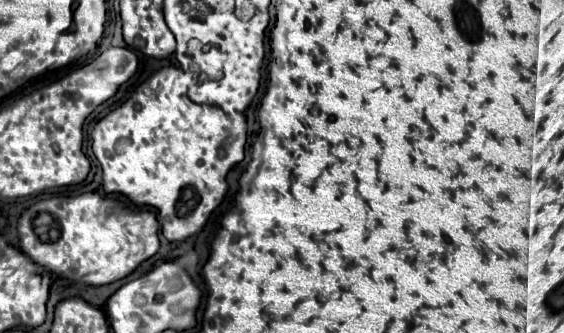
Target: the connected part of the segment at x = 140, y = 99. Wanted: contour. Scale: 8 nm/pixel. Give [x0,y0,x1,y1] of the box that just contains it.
[92,66,246,242]

